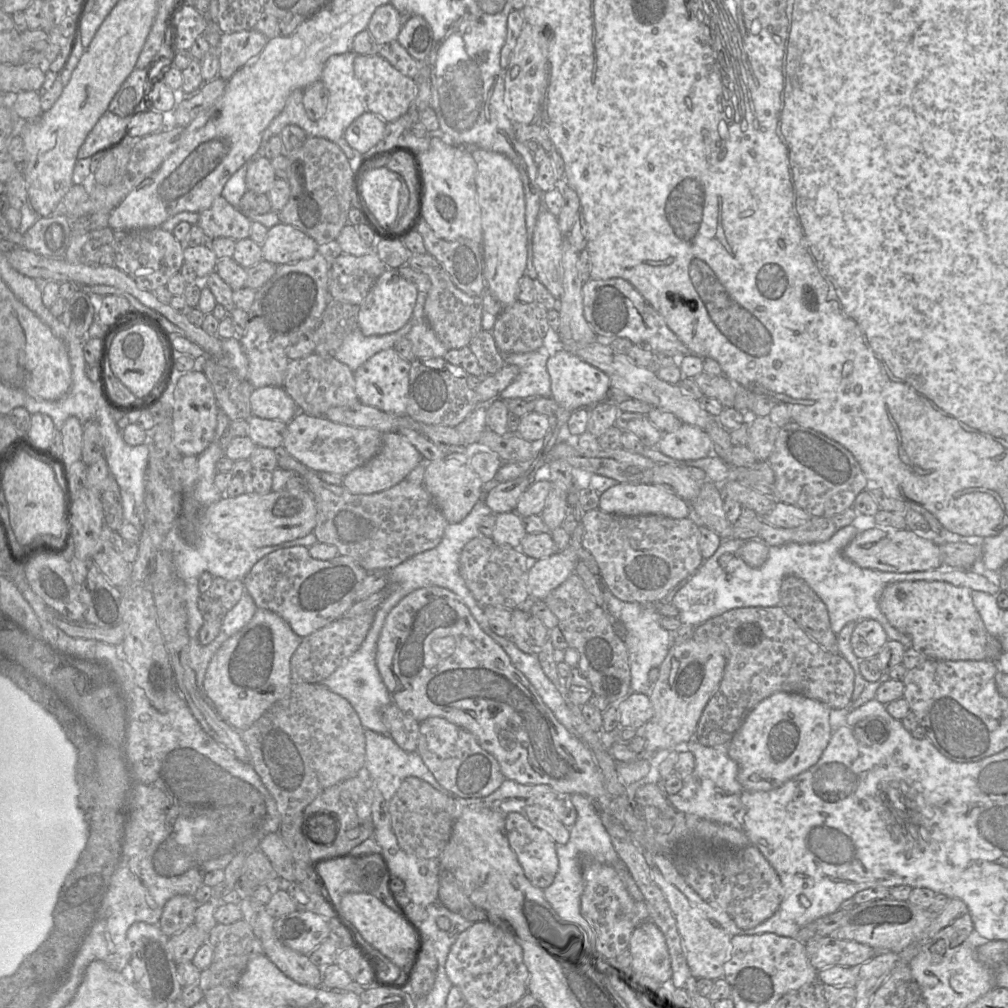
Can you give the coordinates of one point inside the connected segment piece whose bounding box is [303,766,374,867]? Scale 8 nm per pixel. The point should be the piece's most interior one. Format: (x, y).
(349, 802)

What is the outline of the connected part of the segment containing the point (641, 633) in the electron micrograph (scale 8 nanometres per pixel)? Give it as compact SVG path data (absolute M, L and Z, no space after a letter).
M607 586L602 588L602 592L605 608L616 622L625 627L624 642L629 655L631 692L648 694L650 692L649 671L654 667L659 667L666 658L672 646L672 633L661 626L662 616L656 609L656 603L622 601L615 597Z

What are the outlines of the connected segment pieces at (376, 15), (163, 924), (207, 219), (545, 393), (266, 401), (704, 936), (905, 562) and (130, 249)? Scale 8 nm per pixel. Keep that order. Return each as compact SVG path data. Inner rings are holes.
M387 3L374 11L368 30L378 44L385 44L397 40L402 26L401 13L392 3Z
M174 896L164 905L157 926L168 937L181 933L194 924L197 907L198 904L192 896Z
M220 195L209 208L199 213L197 225L208 240L227 237L237 241L249 237L251 220Z
M546 342L541 348L533 352L503 355L505 364L517 366L519 374L500 393L499 398L506 400L551 397L551 382L546 364L552 354L552 349L553 345Z
M282 386L255 388L250 396L252 415L288 423L299 409Z
M652 866L654 882L664 893L677 922L678 931L687 957L687 963L694 976L718 980L724 978L725 964L731 958L733 936L718 922L709 918L702 910L695 907L688 897L664 875Z
M875 527L860 532L843 549L843 556L861 568L895 573L935 570L942 564L939 545L929 536L918 535L908 528Z
M162 227L116 230L113 239L114 266L129 275L140 288L155 291L160 286L166 286L169 279L180 271L184 263L184 247L172 232Z

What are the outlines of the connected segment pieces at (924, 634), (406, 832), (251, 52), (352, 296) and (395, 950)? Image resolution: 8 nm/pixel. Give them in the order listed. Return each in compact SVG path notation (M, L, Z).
M902 581L888 584L879 599L879 607L889 623L908 636L912 648L927 659L986 659L988 632L976 610L972 590L943 581Z
M407 777L390 802L391 825L400 848L419 858L438 859L463 810L463 805L457 799L441 793L424 780Z
M255 29L222 33L217 46L218 77L229 80L240 68L262 52L267 41L268 38Z
M376 251L362 256L338 255L330 260L330 299L360 306L376 280L387 269Z
M345 893L339 909L358 936L377 953L398 966L399 972L407 970L418 948L417 935L405 921L376 897L367 893Z

